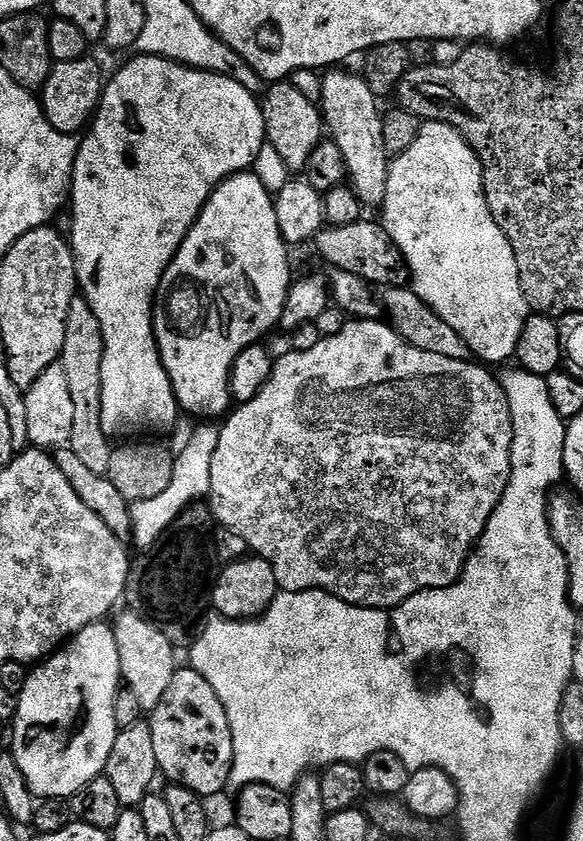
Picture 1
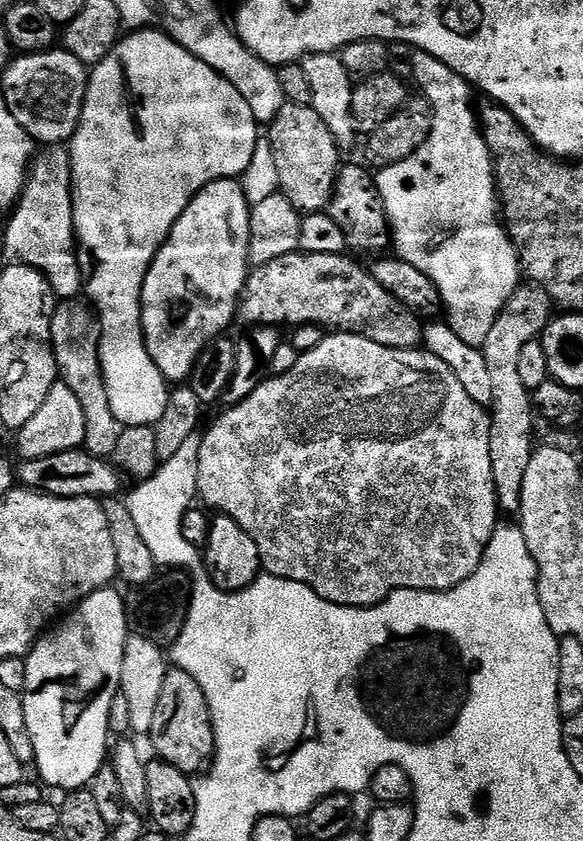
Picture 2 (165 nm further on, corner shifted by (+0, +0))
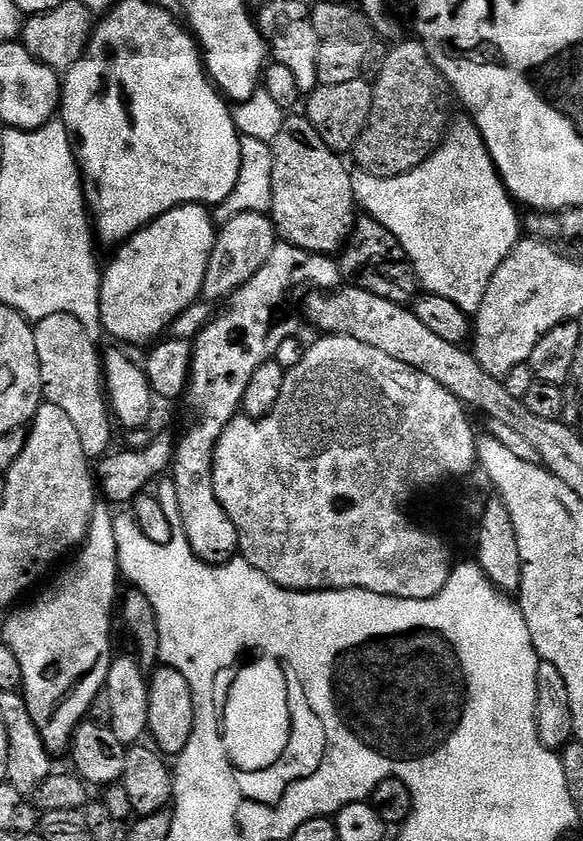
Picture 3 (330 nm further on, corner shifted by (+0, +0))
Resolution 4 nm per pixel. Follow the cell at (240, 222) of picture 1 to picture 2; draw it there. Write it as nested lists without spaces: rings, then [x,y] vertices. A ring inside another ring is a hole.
[[[236,178],[215,180],[193,198],[190,206],[186,206],[182,218],[178,218],[174,230],[168,235],[168,241],[158,250],[144,279],[140,309],[146,350],[165,380],[187,381],[204,349],[213,340],[223,337],[227,333],[224,331],[237,319],[237,307],[250,273],[248,243],[251,217],[252,205],[241,181]]]

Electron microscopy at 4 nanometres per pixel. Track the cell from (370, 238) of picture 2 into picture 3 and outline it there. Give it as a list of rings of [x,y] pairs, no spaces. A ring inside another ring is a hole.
[[[364,214],[357,219],[338,263],[340,275],[345,281],[369,291],[370,294],[376,294],[387,302],[408,306],[418,295],[416,272],[412,269],[412,263],[408,261],[398,238],[394,238],[394,234],[390,234],[390,230],[386,230],[373,216]]]

